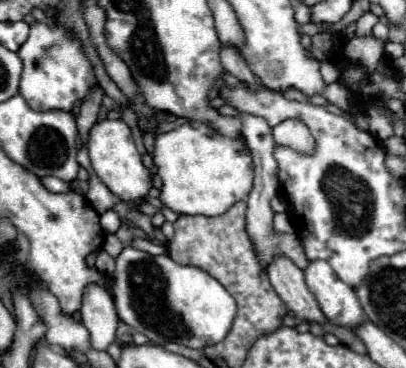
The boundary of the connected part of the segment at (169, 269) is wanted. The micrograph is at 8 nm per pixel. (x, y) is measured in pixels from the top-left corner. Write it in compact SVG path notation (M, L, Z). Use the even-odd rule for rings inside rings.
M127 246L115 260L111 282L119 318L159 344L177 342L199 350L219 344L229 334L237 314L233 296L213 276L195 266L181 266L167 254L151 256Z

